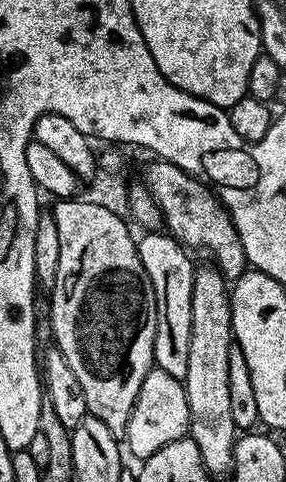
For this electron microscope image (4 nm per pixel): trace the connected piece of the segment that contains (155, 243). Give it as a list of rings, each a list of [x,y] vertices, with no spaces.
[[[163,230],[149,231],[139,236],[136,248],[138,257],[148,274],[152,292],[156,294],[156,332],[154,333],[155,366],[166,369],[170,377],[178,377],[182,381],[186,377],[186,365],[190,358],[190,297],[192,296],[192,276],[194,262],[187,250]]]

